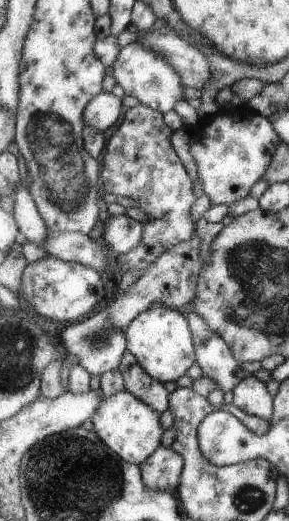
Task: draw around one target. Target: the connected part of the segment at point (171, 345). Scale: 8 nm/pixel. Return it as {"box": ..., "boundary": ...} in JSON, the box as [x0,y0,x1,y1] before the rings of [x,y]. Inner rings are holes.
{"box":[125,304,197,383],"boundary":[[[163,304],[155,305],[133,320],[125,332],[128,351],[135,354],[141,367],[161,383],[177,381],[197,361],[196,347],[186,310],[174,310]]]}

